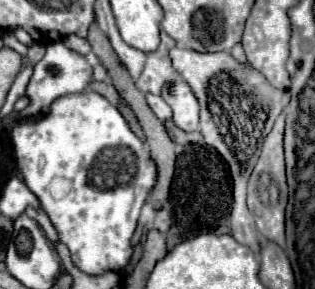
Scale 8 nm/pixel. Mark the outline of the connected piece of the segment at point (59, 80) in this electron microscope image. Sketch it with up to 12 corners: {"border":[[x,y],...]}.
{"border":[[49,42],[33,68],[23,118],[47,112],[51,100],[83,92],[87,58]]}

